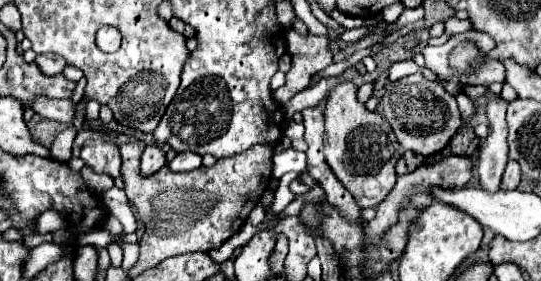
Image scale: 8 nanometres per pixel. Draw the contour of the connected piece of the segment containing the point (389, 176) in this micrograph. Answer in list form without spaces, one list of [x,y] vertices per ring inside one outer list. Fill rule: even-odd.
[[[355,82],[337,84],[325,98],[325,138],[323,150],[325,158],[345,186],[347,192],[353,194],[361,208],[377,206],[385,200],[385,196],[393,190],[397,172],[395,164],[401,158],[401,146],[395,138],[393,128],[379,112],[369,112],[363,102],[357,100],[359,86]]]

